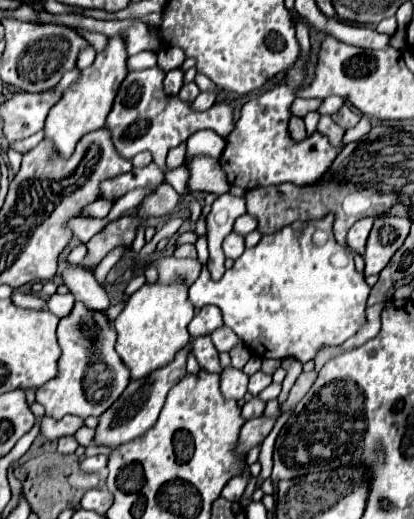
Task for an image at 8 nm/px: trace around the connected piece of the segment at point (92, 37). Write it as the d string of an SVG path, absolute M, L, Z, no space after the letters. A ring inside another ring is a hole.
M76 27L76 30L94 47L97 53L106 48L108 44L107 36L98 32L89 32L79 27Z

